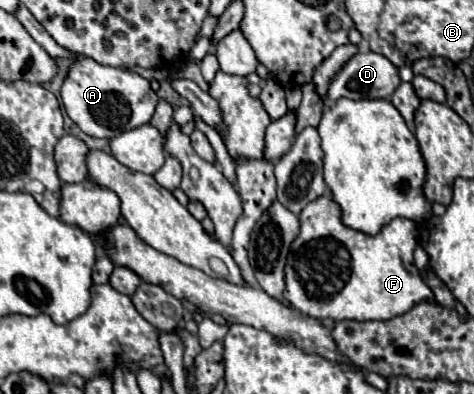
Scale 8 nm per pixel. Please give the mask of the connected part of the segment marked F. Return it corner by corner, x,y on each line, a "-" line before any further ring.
320,196
310,202
300,212
300,234
290,246
290,254
284,268
284,298
302,314
324,320
332,318
342,320
392,320
406,314
418,302
434,302
430,286
420,278
418,268
414,266
414,248
416,248
416,224
408,218
394,218
388,222
374,238
348,230
340,222
340,208
332,202
330,196

